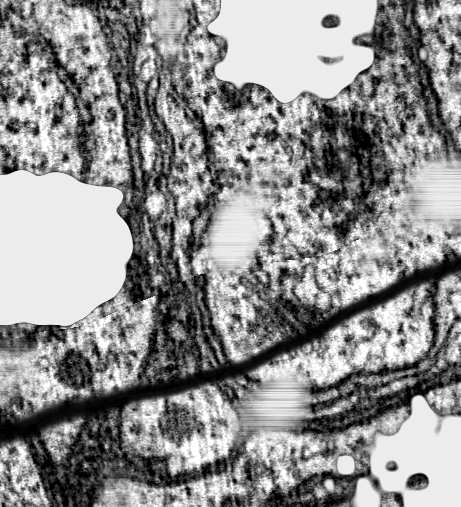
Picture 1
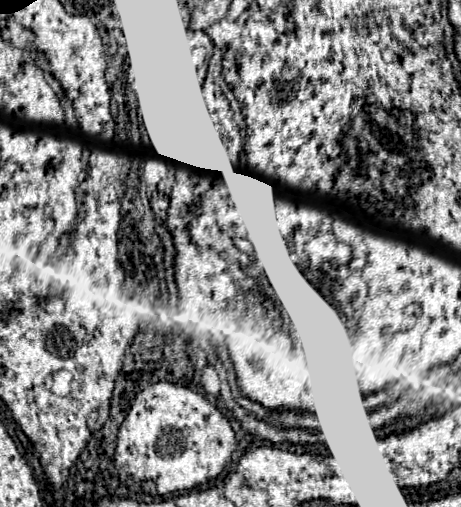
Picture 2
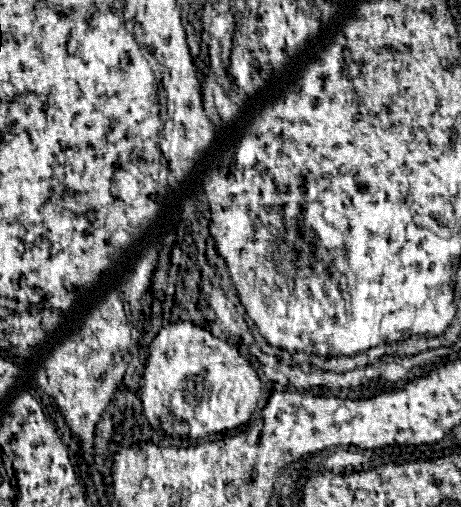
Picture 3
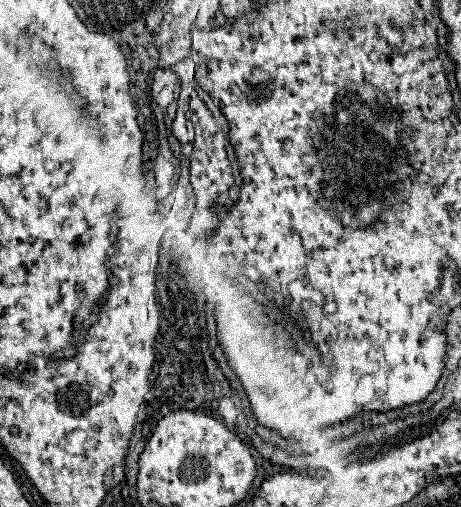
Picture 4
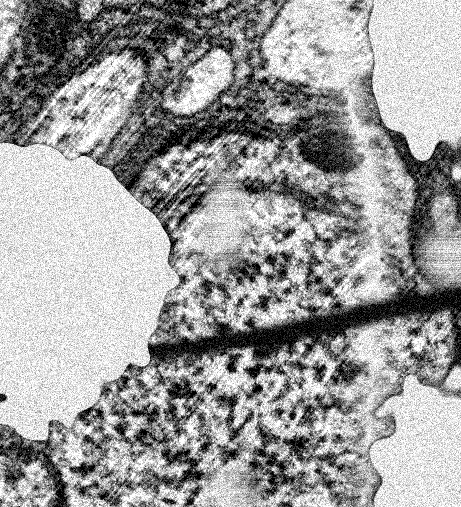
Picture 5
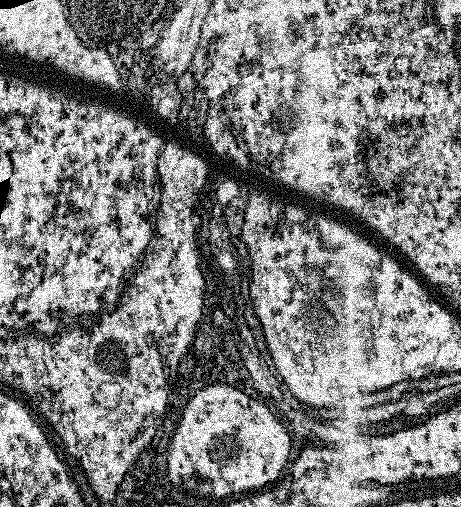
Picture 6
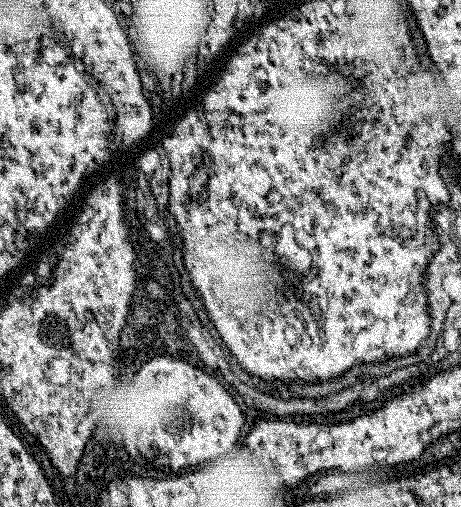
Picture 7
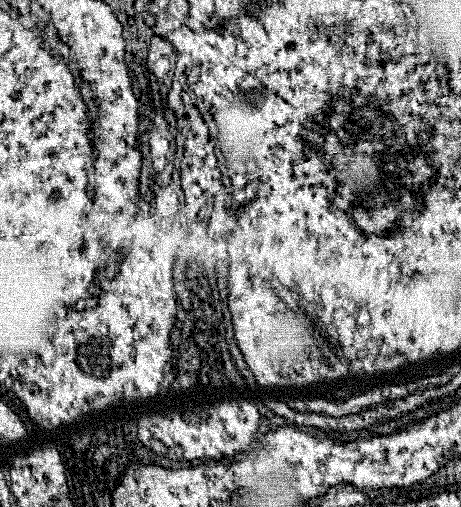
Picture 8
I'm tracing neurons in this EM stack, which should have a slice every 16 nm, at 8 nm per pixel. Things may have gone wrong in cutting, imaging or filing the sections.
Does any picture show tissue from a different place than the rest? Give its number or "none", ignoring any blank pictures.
5

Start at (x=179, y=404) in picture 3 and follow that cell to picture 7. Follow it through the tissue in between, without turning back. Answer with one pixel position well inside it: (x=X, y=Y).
(x=175, y=409)

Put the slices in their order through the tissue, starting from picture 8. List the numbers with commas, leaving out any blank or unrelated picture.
8, 4, 2, 1, 7, 6, 3

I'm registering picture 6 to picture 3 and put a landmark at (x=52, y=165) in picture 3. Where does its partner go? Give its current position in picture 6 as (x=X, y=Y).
(x=60, y=178)

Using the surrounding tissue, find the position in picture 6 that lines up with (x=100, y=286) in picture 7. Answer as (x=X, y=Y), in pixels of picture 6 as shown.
(x=165, y=312)

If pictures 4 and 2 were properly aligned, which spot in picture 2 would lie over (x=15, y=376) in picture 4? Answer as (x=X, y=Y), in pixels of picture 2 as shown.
(x=1, y=315)

